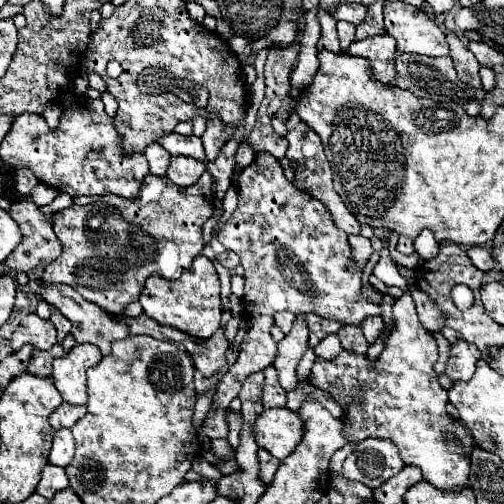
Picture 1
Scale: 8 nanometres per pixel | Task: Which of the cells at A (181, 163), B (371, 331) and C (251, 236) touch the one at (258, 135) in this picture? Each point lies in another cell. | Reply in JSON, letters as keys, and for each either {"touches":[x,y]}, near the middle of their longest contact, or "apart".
{"A":"apart","B":"apart","C":{"touches":[269,154]}}

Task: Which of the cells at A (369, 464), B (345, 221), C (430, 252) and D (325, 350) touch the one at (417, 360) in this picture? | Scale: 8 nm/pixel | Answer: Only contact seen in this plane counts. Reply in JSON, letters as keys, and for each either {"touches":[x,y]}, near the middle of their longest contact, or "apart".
{"A":{"touches":[390,441]},"B":"apart","C":"apart","D":{"touches":[331,359]}}

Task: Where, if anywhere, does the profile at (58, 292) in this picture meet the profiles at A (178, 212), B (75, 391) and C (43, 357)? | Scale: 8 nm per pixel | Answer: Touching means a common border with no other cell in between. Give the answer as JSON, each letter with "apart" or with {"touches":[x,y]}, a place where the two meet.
{"A":{"touches":[77,292]},"B":{"touches":[92,344]},"C":"apart"}

